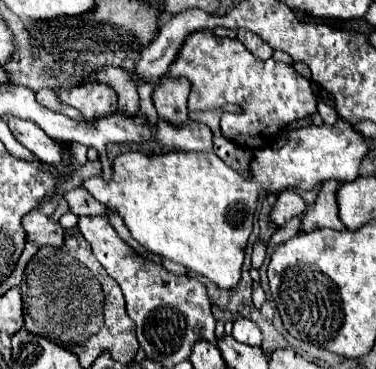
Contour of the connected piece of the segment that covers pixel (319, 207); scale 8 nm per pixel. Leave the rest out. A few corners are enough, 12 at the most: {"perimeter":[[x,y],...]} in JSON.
{"perimeter":[[326,180],[302,216],[302,232],[344,230],[336,188]]}

